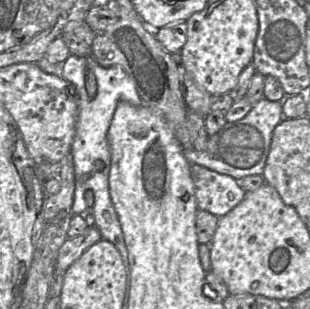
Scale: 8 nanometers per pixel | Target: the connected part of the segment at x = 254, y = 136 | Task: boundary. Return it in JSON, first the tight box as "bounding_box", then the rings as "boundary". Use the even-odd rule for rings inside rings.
{"bounding_box":[183,97,283,180],"boundary":[[[265,97],[252,105],[251,110],[242,119],[226,124],[214,135],[209,136],[204,150],[183,148],[183,154],[190,164],[197,164],[220,174],[240,180],[249,175],[262,175],[270,150],[272,132],[283,119],[281,102]]]}

